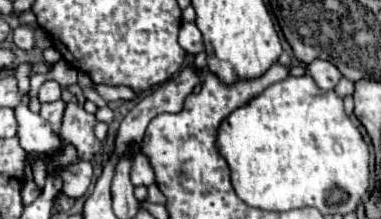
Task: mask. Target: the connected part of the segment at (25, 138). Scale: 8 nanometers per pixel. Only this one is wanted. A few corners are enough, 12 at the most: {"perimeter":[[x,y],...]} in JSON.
{"perimeter":[[20,63],[20,147],[38,153],[72,199],[87,193],[93,166],[28,109],[32,63]]}

